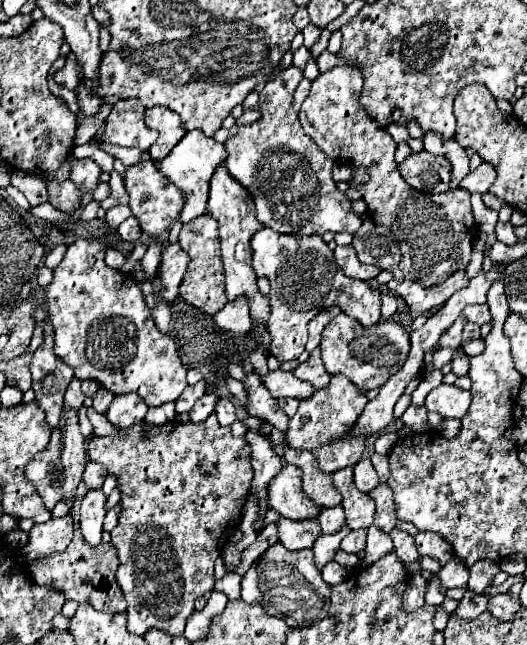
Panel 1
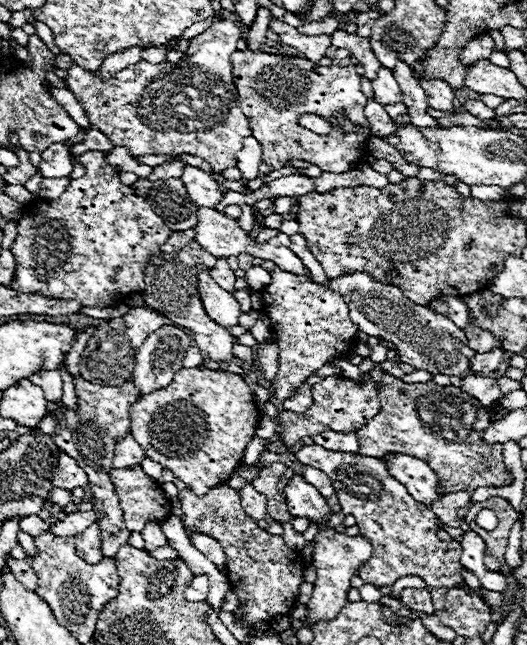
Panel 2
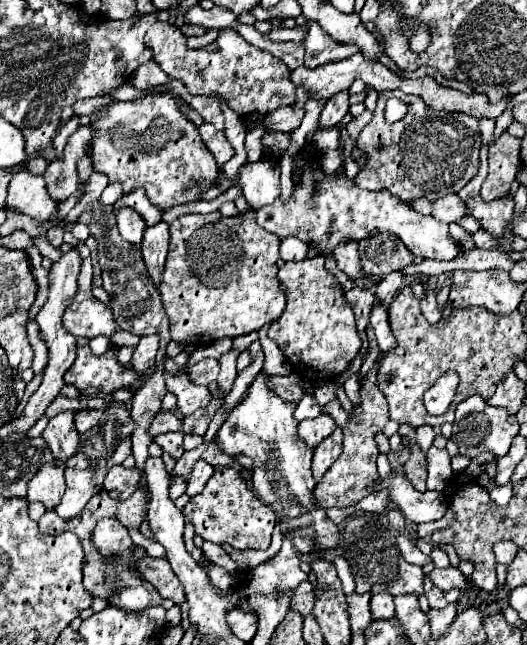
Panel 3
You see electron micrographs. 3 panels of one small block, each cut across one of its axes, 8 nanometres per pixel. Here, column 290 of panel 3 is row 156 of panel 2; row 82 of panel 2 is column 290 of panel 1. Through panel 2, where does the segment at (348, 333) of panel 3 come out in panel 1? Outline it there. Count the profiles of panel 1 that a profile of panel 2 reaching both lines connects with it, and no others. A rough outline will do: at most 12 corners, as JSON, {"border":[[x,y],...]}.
{"border":[[252,236],[270,280],[270,354],[304,352],[308,322],[338,306],[380,322],[380,290],[344,276],[322,236]]}

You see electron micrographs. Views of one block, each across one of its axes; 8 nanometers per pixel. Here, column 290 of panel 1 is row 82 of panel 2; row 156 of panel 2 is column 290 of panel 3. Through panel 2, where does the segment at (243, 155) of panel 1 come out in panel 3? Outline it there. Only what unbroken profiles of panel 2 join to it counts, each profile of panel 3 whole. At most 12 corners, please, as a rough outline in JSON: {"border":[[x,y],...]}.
{"border":[[294,158],[292,200],[256,222],[318,244],[394,232],[412,254],[464,254],[448,224]]}

